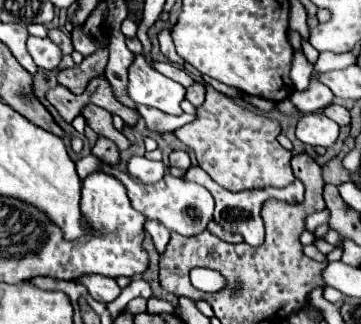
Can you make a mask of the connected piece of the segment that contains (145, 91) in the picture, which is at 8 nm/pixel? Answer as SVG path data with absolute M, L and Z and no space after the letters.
M136 56L128 70L128 94L136 104L144 104L150 108L158 108L164 114L180 116L180 102L184 100L186 90L182 84L162 76L154 68L150 68L142 56Z

